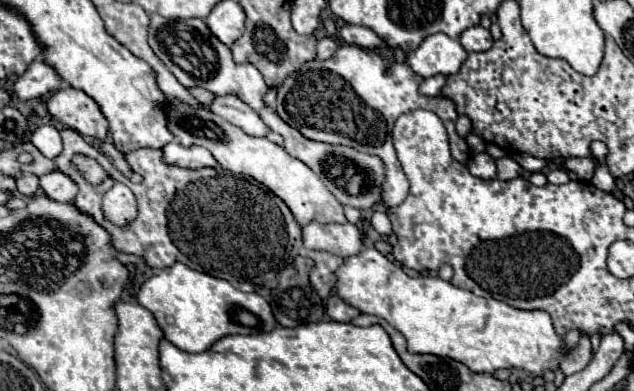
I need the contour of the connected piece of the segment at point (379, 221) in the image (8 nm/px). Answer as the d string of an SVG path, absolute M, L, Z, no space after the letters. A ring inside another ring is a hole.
M375 211L373 217L371 217L371 227L373 227L379 235L385 235L385 237L391 235L391 221L389 221L389 217L387 217L385 213Z

